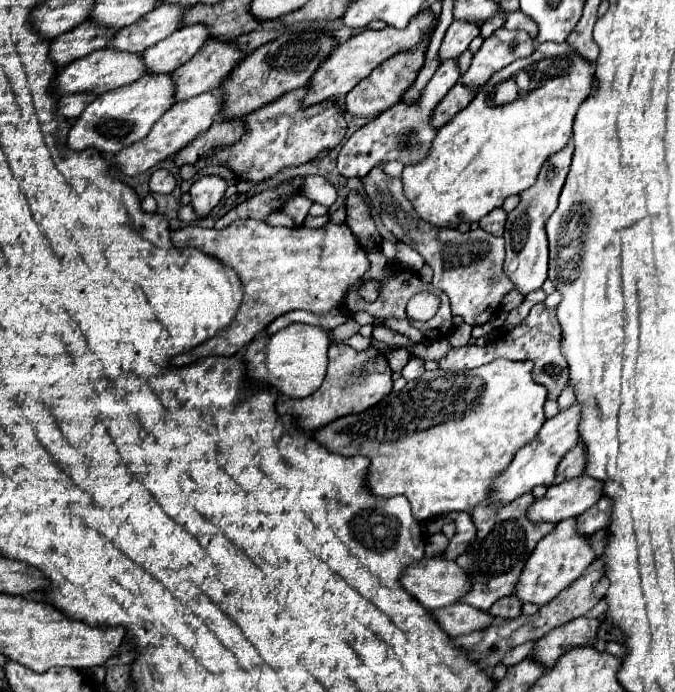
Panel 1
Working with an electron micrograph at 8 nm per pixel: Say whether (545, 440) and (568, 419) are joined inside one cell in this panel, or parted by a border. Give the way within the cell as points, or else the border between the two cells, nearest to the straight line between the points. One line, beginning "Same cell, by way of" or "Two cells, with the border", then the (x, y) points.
Same cell, by way of (543, 434)

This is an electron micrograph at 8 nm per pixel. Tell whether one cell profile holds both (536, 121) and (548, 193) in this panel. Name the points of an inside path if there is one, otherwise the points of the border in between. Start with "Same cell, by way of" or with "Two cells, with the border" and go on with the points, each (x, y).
Two cells, with the border (521, 193), (535, 184), (543, 164), (552, 155), (557, 154), (557, 152), (560, 152), (568, 145)

